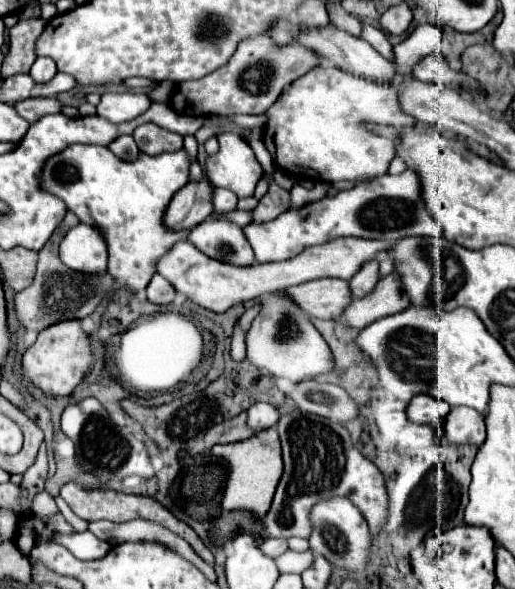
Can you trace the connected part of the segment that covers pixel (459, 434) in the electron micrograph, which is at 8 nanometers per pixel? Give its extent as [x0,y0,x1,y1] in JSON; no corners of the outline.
[444,406,486,444]

